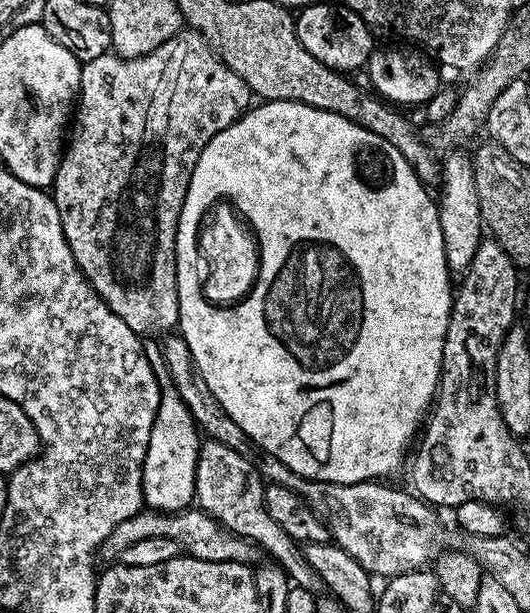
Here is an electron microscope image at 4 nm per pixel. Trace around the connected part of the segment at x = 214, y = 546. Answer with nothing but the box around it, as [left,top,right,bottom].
[98,508,262,567]

